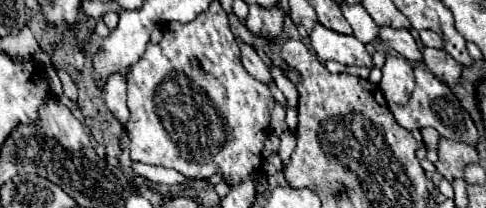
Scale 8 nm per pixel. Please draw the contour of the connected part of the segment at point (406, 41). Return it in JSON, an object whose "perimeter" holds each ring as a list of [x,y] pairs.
{"perimeter":[[[383,25],[379,29],[379,39],[387,47],[395,49],[399,55],[405,55],[405,59],[423,61],[423,55],[417,49],[417,43],[415,43],[415,39],[411,37],[411,33],[407,29],[393,29],[391,25]]]}

